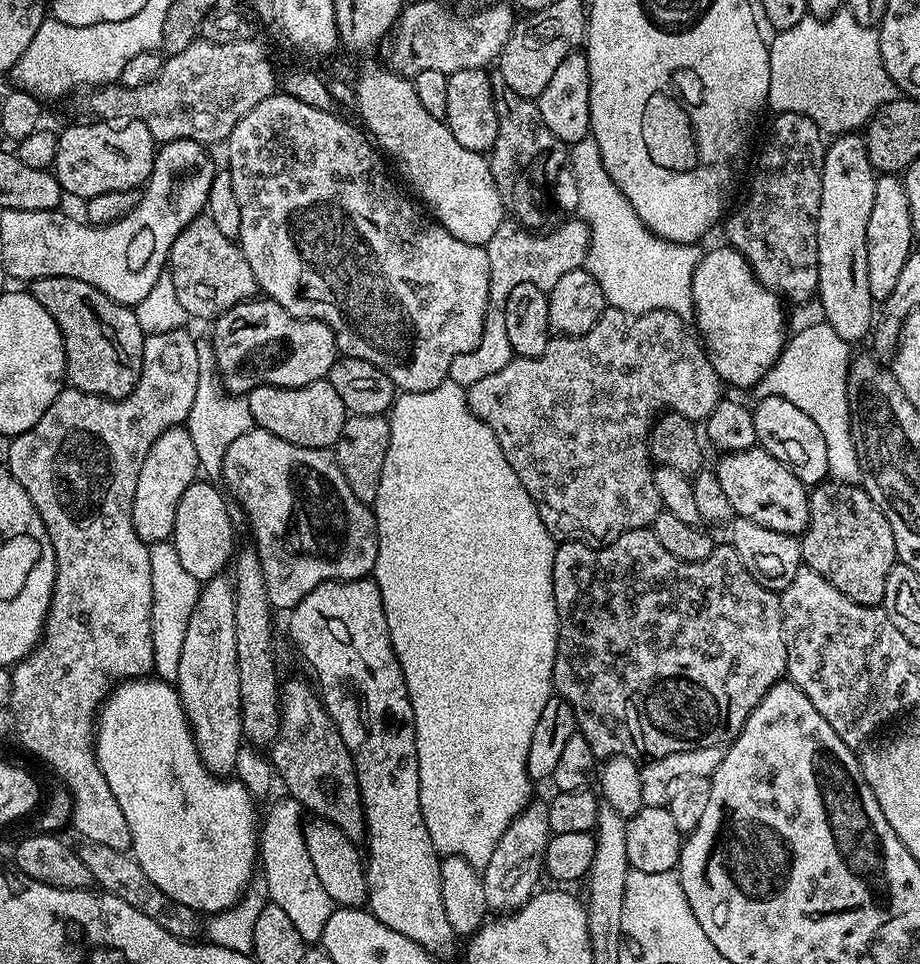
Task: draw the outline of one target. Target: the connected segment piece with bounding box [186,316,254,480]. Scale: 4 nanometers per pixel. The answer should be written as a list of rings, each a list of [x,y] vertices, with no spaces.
[[[191,316],[187,319],[186,330],[195,342],[199,372],[198,391],[194,396],[194,404],[191,406],[186,427],[194,441],[203,475],[216,480],[223,473],[225,452],[230,443],[254,426],[253,416],[250,414],[249,402],[245,397],[220,394],[221,389],[217,382],[217,355],[214,354],[213,348],[213,334],[216,332],[215,319],[209,316]]]

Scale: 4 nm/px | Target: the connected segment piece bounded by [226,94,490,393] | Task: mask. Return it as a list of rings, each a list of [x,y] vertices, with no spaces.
[[[273,94],[258,102],[258,106],[254,106],[250,114],[242,117],[238,126],[234,126],[226,141],[226,171],[234,182],[234,194],[238,198],[238,207],[242,210],[239,246],[244,252],[246,262],[250,262],[250,270],[254,270],[259,291],[267,299],[278,302],[278,306],[282,306],[291,316],[300,320],[321,320],[323,324],[330,326],[337,349],[343,355],[374,362],[378,370],[382,370],[395,382],[401,393],[429,392],[448,379],[450,362],[454,362],[458,354],[474,350],[474,346],[478,346],[482,338],[482,326],[490,294],[490,258],[487,247],[454,238],[454,234],[447,232],[435,219],[429,218],[419,207],[416,209],[396,189],[395,182],[384,173],[385,161],[374,147],[373,141],[359,127],[356,129],[354,125],[347,124],[342,117],[336,115],[335,111],[327,112],[314,106],[306,106],[306,102],[298,102],[298,98]]]

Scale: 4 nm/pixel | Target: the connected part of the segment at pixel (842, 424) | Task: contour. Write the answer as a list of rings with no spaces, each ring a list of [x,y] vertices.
[[[823,322],[812,324],[785,343],[776,364],[756,383],[754,392],[760,398],[786,398],[786,402],[794,402],[798,410],[810,414],[810,418],[814,418],[814,426],[818,426],[818,430],[822,430],[822,438],[826,438],[829,477],[838,484],[859,485],[860,463],[848,413],[848,348],[849,341],[838,338],[830,325]]]

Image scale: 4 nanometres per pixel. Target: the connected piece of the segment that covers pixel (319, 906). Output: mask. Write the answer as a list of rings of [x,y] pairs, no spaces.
[[[283,799],[269,806],[268,817],[265,820],[263,817],[258,828],[258,856],[262,862],[264,859],[262,881],[267,888],[267,899],[294,921],[298,934],[302,934],[306,942],[316,942],[324,936],[326,918],[330,918],[334,905],[322,882],[318,882],[314,862],[308,853],[304,837],[306,824],[300,821],[306,816],[305,809],[297,800]]]

